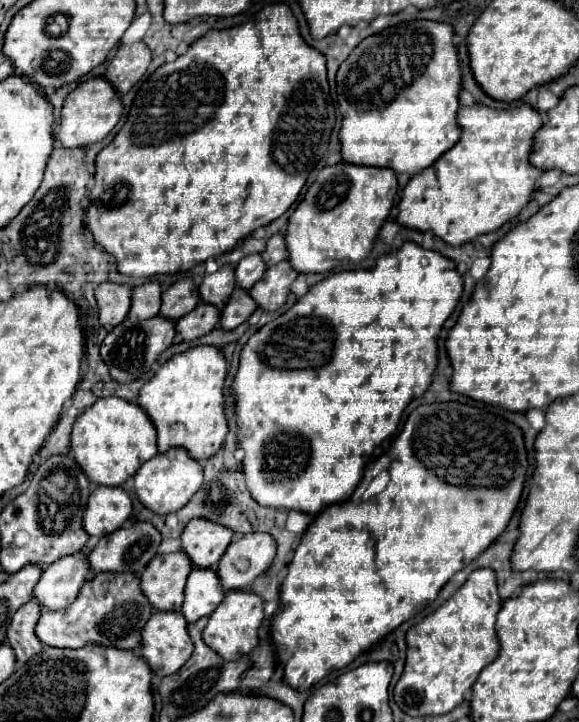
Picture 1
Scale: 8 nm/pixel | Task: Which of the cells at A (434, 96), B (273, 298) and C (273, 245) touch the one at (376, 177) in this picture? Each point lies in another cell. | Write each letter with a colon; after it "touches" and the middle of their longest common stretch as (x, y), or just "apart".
A: touches (371, 165)
B: touches (293, 265)
C: touches (286, 245)

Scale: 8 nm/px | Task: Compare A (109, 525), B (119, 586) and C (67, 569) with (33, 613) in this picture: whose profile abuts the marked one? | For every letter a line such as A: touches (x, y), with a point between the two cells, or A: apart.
A: apart
B: touches (36, 626)
C: touches (39, 602)

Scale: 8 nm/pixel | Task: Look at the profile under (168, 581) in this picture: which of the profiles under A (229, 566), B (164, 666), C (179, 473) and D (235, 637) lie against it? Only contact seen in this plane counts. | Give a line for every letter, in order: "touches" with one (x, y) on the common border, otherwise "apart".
A: apart
B: touches (167, 610)
C: apart
D: apart

